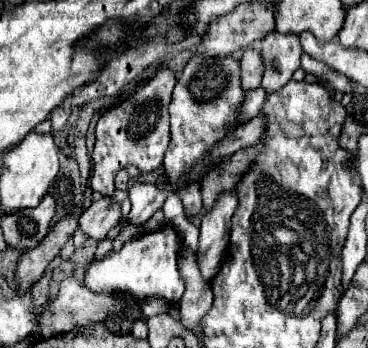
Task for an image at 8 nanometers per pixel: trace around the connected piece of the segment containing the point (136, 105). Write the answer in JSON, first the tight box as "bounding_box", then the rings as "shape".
{"bounding_box":[92,68,174,196],"shape":[[[164,68],[146,86],[138,88],[128,100],[100,116],[96,124],[96,144],[92,150],[92,190],[100,192],[102,196],[112,196],[114,176],[128,164],[140,168],[142,172],[154,172],[162,166],[164,152],[170,142],[168,104],[172,98],[174,84],[174,72]]]}

